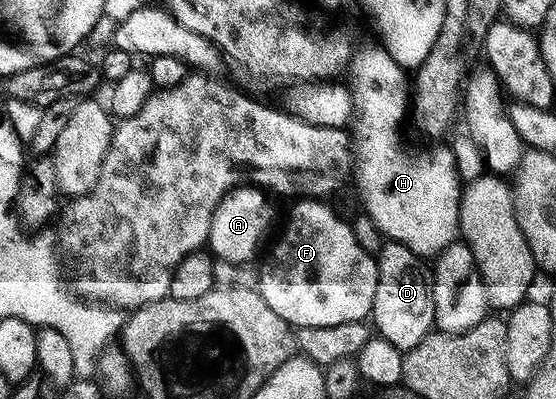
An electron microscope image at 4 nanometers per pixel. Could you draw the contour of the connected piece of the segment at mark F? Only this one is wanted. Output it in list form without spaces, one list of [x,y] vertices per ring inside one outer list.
[[[302,198],[291,204],[294,205],[290,208],[290,217],[258,272],[258,293],[276,314],[280,314],[280,318],[284,318],[284,322],[295,329],[365,321],[371,315],[376,295],[378,265],[375,257],[361,248],[351,225],[342,221],[326,202],[318,198]]]

